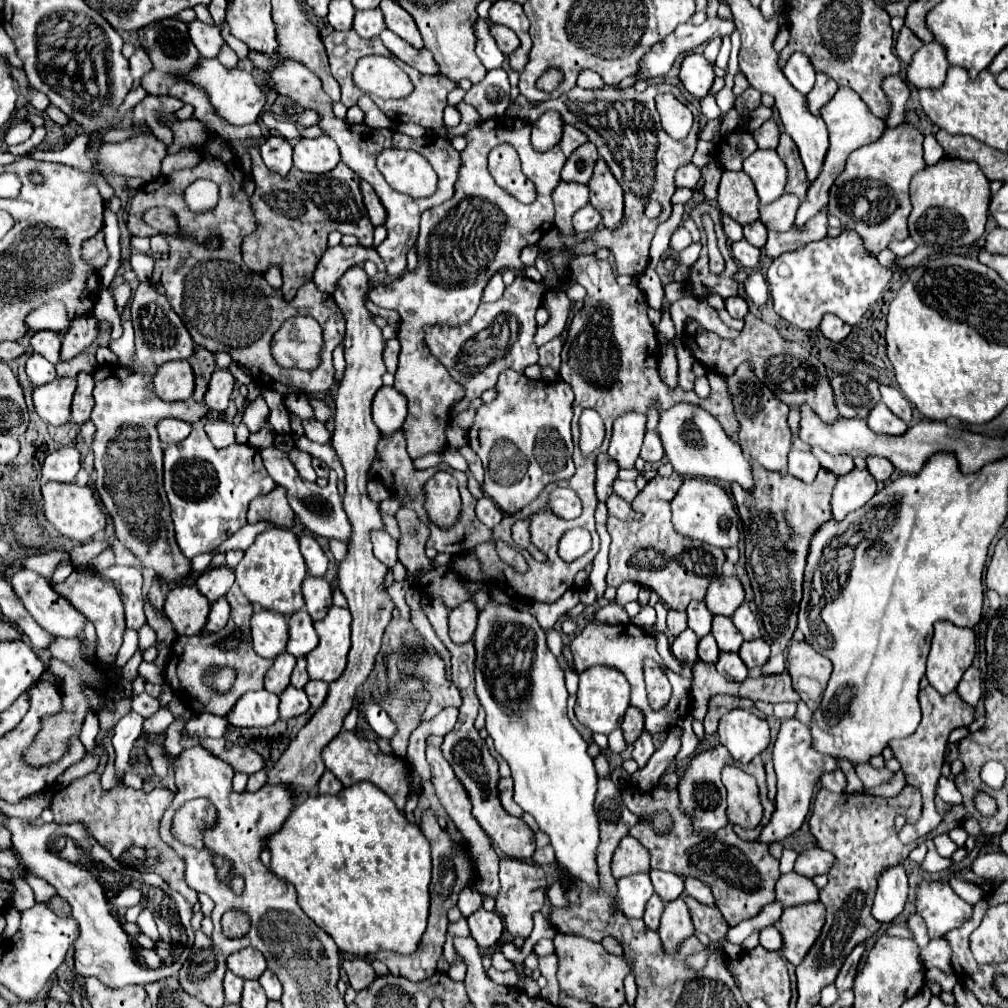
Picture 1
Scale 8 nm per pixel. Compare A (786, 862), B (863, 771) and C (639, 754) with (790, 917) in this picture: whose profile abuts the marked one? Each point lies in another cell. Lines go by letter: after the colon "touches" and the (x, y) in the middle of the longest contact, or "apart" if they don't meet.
A: apart
B: apart
C: apart

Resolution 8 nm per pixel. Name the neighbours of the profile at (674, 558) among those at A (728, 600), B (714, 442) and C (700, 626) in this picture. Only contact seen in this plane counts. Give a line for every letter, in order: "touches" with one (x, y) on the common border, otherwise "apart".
A: touches (709, 584)
B: touches (679, 474)
C: touches (691, 602)

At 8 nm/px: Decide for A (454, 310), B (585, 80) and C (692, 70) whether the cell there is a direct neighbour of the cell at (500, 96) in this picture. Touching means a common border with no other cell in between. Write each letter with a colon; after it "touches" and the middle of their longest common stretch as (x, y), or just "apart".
A: touches (493, 117)
B: apart
C: apart

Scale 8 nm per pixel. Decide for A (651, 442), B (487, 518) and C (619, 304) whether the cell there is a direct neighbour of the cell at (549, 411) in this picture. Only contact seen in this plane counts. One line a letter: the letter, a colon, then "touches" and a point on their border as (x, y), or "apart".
A: apart
B: touches (495, 503)
C: touches (573, 393)

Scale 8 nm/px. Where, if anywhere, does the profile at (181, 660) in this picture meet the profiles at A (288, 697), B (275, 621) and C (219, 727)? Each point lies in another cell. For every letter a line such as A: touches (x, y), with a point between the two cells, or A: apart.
A: apart
B: touches (252, 643)
C: touches (212, 713)

